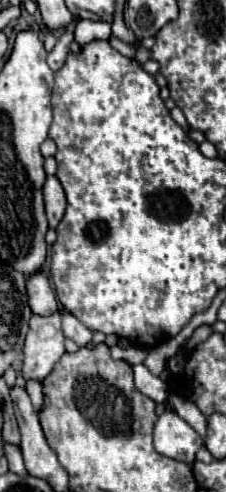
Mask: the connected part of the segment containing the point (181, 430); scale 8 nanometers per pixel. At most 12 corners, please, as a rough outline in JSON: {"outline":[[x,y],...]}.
{"outline":[[175,411],[155,423],[153,445],[169,459],[193,461],[203,439]]}

